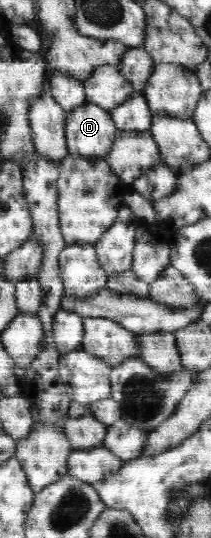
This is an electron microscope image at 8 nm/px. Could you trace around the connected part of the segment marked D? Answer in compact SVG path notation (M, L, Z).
M85 103L66 111L65 136L68 153L102 159L111 149L119 130L111 112Z

